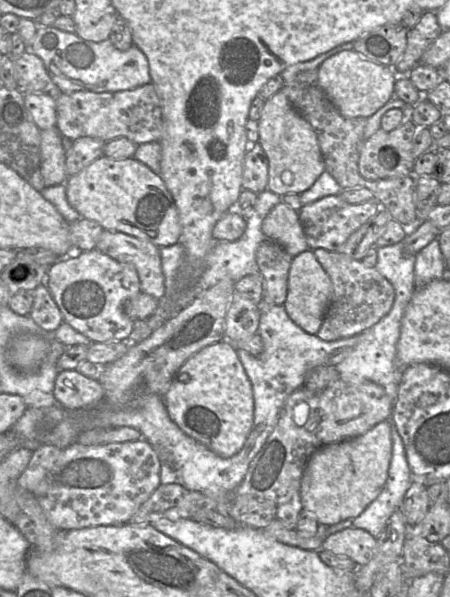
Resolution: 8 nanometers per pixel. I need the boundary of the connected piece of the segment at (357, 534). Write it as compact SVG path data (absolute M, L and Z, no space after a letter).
M350 527L330 535L321 550L352 559L357 566L368 564L375 556L377 538L363 529Z

